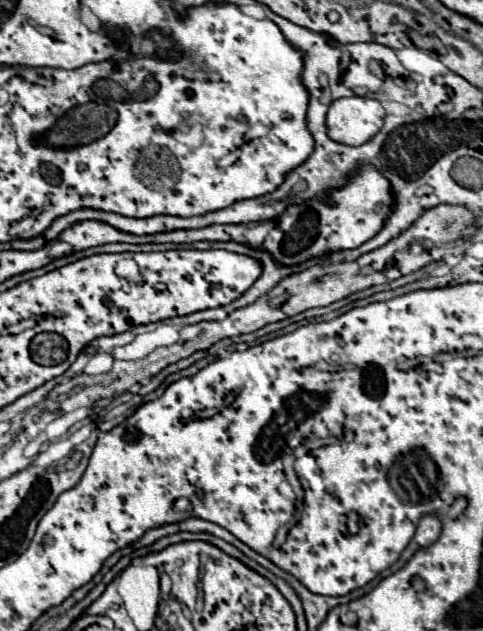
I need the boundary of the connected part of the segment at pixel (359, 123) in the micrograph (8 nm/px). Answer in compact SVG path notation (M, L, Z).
M337 99L327 111L327 135L343 145L363 145L383 127L385 109L377 99Z

